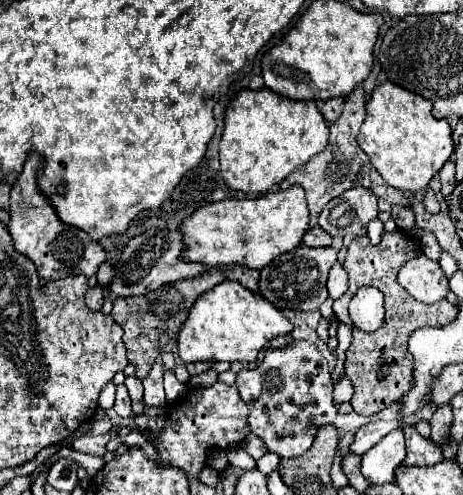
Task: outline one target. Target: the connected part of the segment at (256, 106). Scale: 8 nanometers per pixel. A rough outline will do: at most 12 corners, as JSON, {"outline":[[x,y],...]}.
{"outline":[[241,90],[219,142],[229,188],[259,194],[325,150],[313,100]]}

